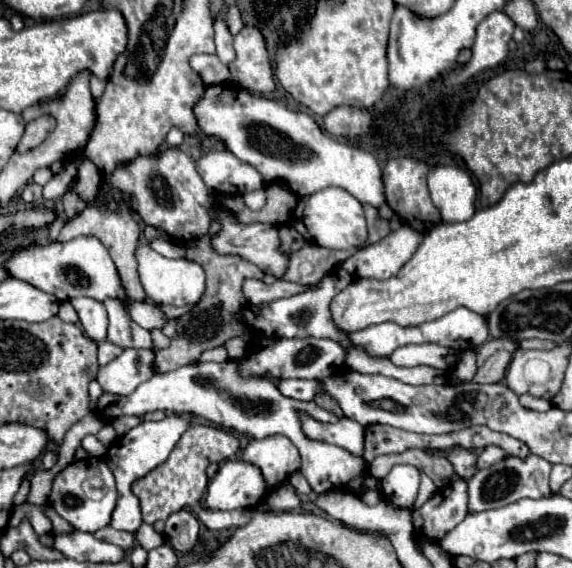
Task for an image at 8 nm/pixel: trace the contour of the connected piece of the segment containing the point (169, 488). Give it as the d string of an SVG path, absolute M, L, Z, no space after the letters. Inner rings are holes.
M193 424L189 430L183 434L183 438L177 442L175 450L169 454L169 458L151 470L147 476L143 476L139 482L131 486L133 494L141 502L141 512L143 512L143 522L153 524L157 520L165 520L171 512L181 510L183 506L195 510L195 514L203 520L203 524L211 530L225 530L225 528L239 528L245 526L251 518L249 510L241 510L241 514L225 514L225 512L211 512L201 506L203 492L207 488L207 466L209 460L227 460L239 450L239 440L229 434L227 430L219 430L213 426L201 426ZM211 520L211 522L207 522Z

